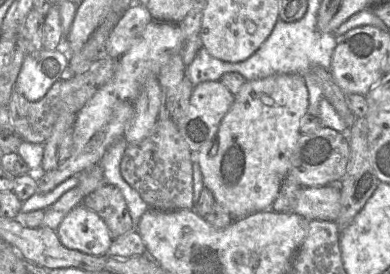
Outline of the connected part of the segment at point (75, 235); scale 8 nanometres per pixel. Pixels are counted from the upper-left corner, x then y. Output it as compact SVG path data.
M82 203L64 217L56 233L66 248L94 256L107 255L114 239L104 220Z

